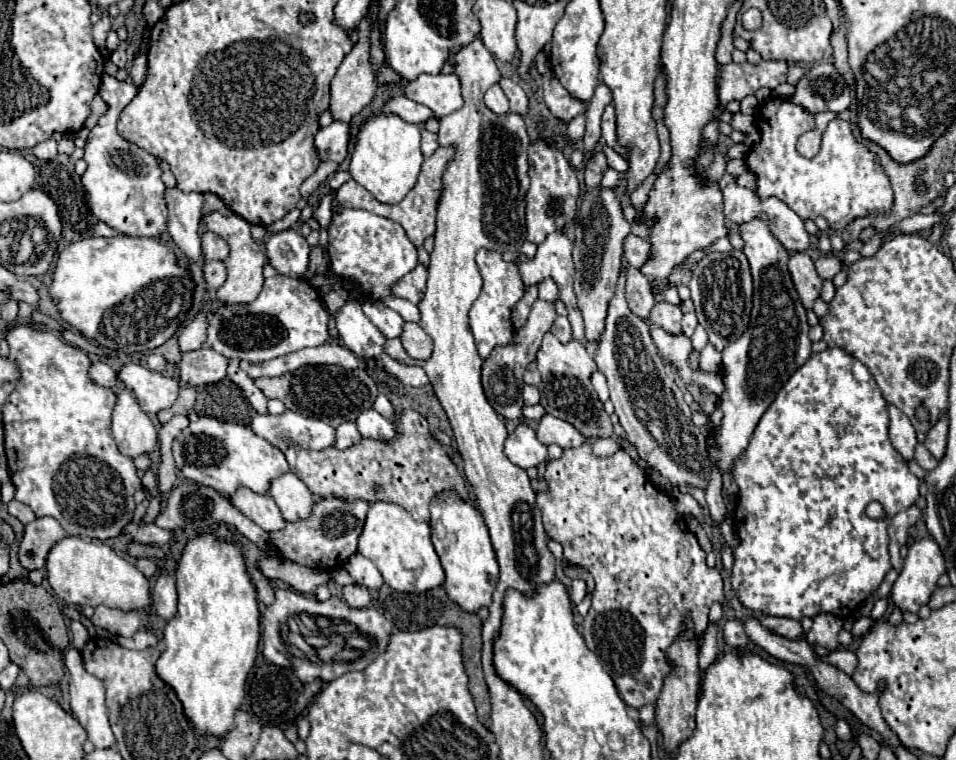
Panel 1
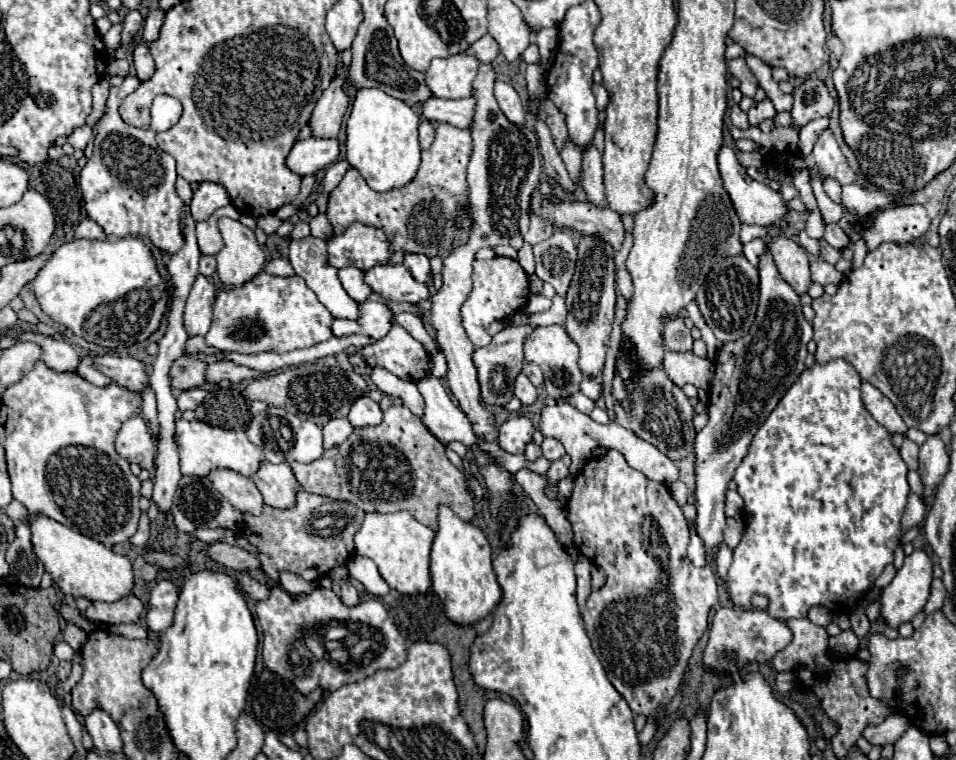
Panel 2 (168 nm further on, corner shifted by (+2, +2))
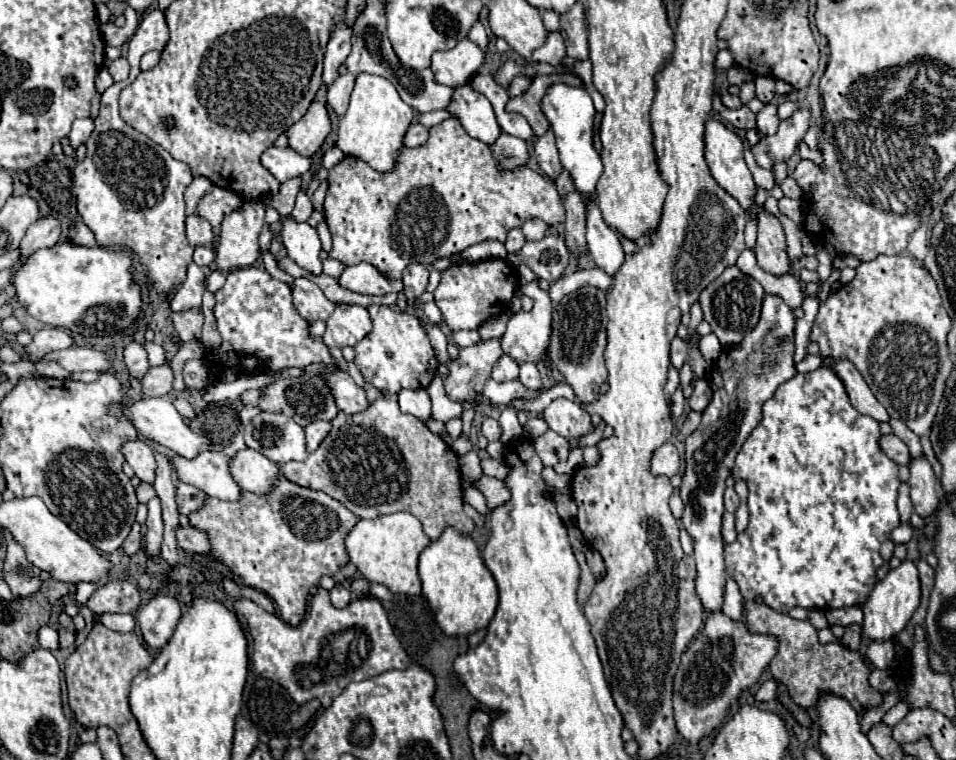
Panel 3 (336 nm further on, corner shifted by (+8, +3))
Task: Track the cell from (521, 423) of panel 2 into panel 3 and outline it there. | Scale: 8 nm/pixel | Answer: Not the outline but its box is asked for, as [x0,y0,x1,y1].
[482,419,500,441]

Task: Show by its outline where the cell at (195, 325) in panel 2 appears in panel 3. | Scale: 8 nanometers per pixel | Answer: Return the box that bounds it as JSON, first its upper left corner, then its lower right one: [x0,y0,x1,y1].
[170,263,206,311]

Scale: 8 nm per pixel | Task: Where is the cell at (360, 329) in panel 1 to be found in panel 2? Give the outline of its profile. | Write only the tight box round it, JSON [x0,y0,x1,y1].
[290,236,358,320]

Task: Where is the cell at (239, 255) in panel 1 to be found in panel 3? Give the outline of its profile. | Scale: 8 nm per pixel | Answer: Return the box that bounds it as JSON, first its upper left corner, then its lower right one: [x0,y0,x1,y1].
[216,201,264,273]

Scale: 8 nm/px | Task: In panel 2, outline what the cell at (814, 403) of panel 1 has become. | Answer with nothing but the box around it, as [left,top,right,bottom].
[728,358,908,620]

